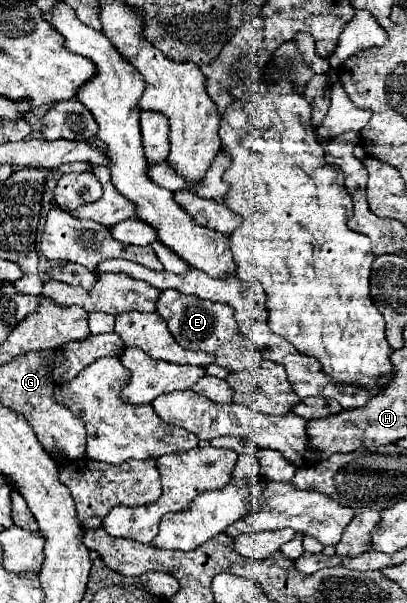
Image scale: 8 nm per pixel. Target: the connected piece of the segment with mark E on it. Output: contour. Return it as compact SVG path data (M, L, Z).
M164 290L158 298L156 312L166 320L172 336L180 346L184 346L186 350L202 350L208 354L216 354L216 362L228 368L230 372L256 368L262 362L260 352L252 346L252 342L248 342L248 338L244 338L244 334L240 334L232 316L232 308L228 304L202 300L198 296L188 296L178 290Z

